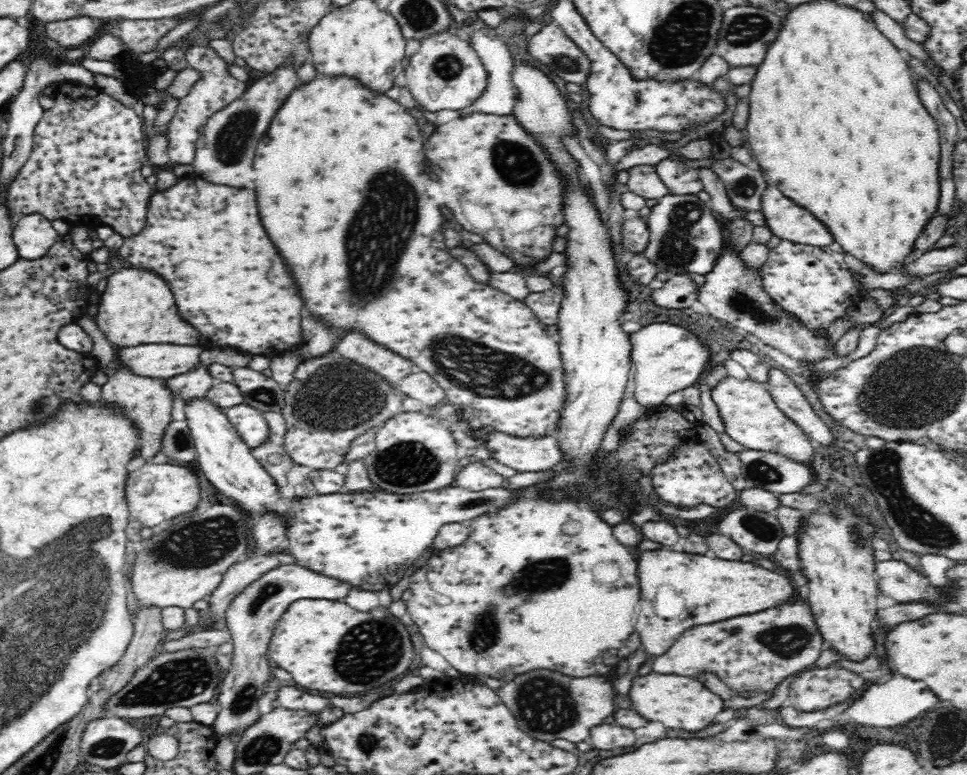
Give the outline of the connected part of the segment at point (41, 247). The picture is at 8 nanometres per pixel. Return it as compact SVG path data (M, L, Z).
M38 213L15 218L13 241L20 257L34 260L46 256L49 248L55 245L61 236L50 222L51 219Z

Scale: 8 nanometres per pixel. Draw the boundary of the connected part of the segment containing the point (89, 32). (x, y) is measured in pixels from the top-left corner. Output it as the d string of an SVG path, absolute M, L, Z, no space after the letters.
M88 17L46 23L46 36L66 49L76 48L96 34L98 24Z

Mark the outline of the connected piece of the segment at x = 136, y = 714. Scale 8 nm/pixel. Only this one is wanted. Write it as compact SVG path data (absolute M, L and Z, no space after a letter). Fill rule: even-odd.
M183 649L172 653L161 653L157 658L151 658L142 668L139 668L126 687L122 687L116 694L107 700L105 708L111 716L120 718L146 718L146 716L159 716L165 714L168 708L185 706L190 708L202 702L214 702L219 693L219 686L225 676L225 671L218 666L213 656L203 655L193 649Z

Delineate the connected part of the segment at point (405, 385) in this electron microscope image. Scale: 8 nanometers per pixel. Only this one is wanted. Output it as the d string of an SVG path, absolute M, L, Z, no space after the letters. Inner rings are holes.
M424 371L405 376L397 388L404 396L419 401L423 407L434 407L444 400L444 389Z

